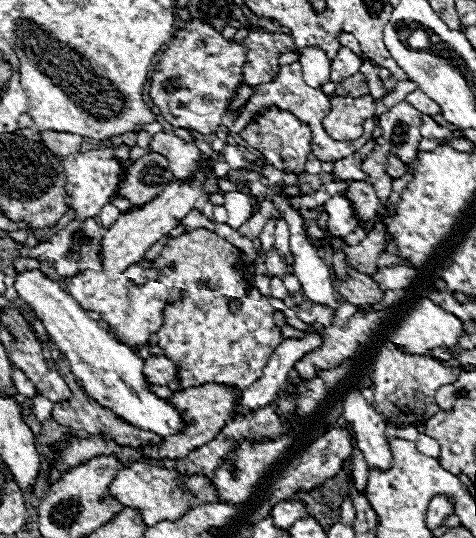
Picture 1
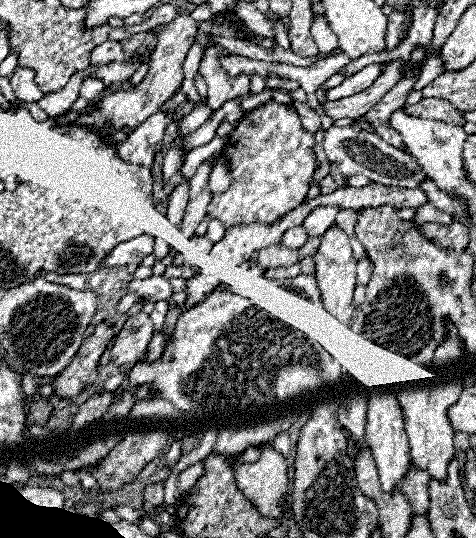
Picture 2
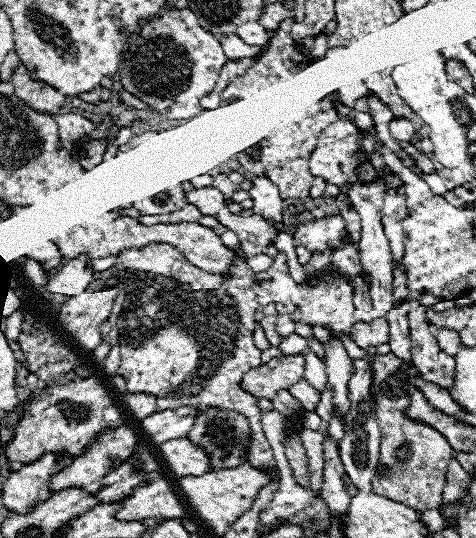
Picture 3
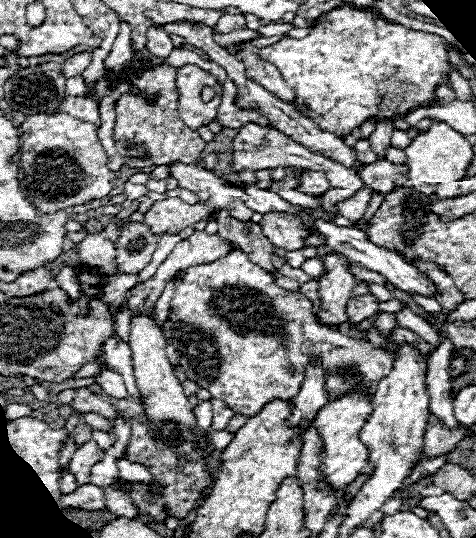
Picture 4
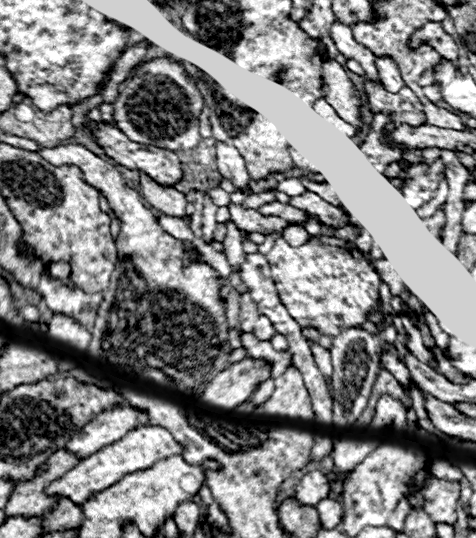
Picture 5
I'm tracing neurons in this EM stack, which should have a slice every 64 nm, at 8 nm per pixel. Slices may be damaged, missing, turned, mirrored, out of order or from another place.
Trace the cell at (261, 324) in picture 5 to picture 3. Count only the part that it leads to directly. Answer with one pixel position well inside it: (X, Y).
(286, 326)

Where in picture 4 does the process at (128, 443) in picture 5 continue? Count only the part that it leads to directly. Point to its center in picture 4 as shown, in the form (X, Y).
(340, 422)

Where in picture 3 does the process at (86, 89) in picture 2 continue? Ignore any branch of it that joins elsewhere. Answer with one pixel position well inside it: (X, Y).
(382, 114)

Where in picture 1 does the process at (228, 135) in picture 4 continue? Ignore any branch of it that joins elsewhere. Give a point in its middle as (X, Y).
(309, 183)

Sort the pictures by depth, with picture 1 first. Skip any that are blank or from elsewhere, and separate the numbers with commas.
1, 4, 3, 2, 5

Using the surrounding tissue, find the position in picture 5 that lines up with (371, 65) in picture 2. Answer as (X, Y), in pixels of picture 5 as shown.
(438, 376)

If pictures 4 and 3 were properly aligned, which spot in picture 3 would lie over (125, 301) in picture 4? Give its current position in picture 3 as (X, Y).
(104, 224)

